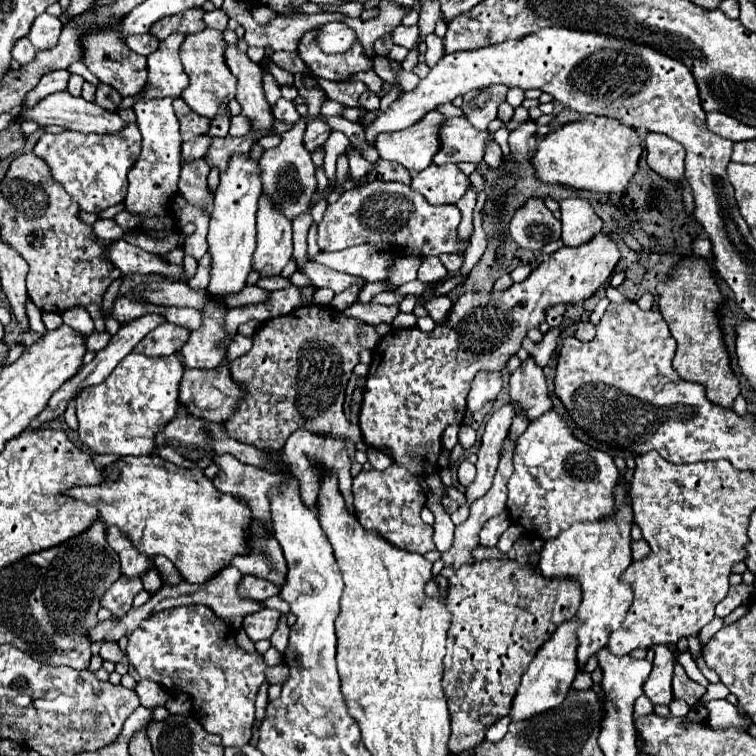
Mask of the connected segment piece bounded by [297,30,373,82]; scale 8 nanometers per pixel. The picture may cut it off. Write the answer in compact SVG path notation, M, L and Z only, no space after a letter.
M305 32L299 42L299 58L305 62L313 78L325 78L333 82L345 82L361 70L371 70L373 62L367 58L365 48L355 40L355 44L345 54L325 54L317 46L317 32Z

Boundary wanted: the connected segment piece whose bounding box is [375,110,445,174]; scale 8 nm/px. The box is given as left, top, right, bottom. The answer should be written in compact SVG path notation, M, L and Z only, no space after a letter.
M439 110L429 112L421 122L401 130L381 134L375 140L375 148L379 150L383 160L393 160L403 164L411 174L421 172L431 166L433 156L439 152L439 126L445 116Z

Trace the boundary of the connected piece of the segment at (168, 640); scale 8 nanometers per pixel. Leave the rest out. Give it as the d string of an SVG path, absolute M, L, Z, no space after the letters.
M177 606L169 610L161 610L147 620L129 636L127 646L129 662L135 666L141 678L155 680L163 684L169 692L183 692L193 702L193 714L201 722L201 726L223 738L225 746L247 744L253 736L253 720L255 720L255 696L259 686L265 682L265 662L261 654L249 654L243 648L237 648L233 630L205 606Z

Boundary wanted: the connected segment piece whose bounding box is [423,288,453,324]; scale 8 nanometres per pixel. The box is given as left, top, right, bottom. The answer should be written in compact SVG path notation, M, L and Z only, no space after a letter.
M429 288L423 296L427 298L427 304L425 304L425 310L429 312L429 316L435 320L435 324L445 324L447 320L447 314L453 306L453 302L447 298L447 296L439 296L439 298L433 298L431 296L433 288Z

